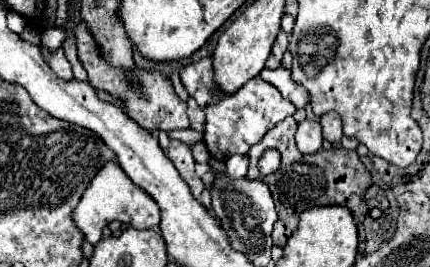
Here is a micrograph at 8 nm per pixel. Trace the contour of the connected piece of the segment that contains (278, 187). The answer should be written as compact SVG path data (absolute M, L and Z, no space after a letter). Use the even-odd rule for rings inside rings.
M287 117L281 123L277 123L265 137L261 139L259 145L251 147L249 151L249 173L247 179L261 179L269 185L271 195L277 205L279 219L273 227L273 243L277 247L285 247L287 239L291 233L297 229L299 223L299 213L305 209L311 209L315 205L345 205L351 209L353 217L361 223L367 215L367 205L365 205L365 191L371 187L371 175L365 169L365 165L359 161L355 151L347 151L343 147L337 149L321 149L321 153L313 155L303 155L299 153L295 145L295 119ZM265 149L277 149L281 153L281 165L275 173L271 175L261 175L259 171L259 157L263 155Z

